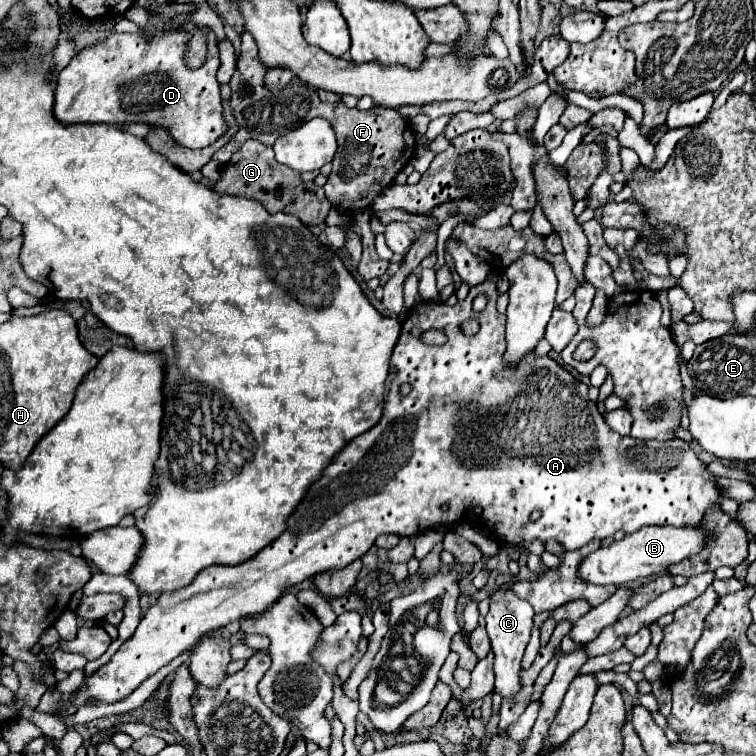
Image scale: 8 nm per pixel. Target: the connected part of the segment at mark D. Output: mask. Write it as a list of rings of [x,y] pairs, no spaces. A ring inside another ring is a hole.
[[[158,29],[158,35],[154,35],[154,39],[148,43],[144,37],[140,35],[118,35],[118,33],[112,33],[106,41],[98,43],[98,45],[92,45],[90,49],[82,49],[80,53],[76,53],[70,61],[70,65],[66,69],[60,71],[58,75],[58,85],[56,85],[56,91],[54,91],[54,117],[60,121],[60,123],[130,123],[130,121],[140,121],[140,123],[150,123],[150,121],[158,121],[158,125],[166,125],[170,129],[170,135],[182,143],[182,145],[188,145],[188,147],[206,147],[210,143],[214,143],[224,131],[226,131],[226,123],[222,119],[222,105],[220,105],[220,85],[216,81],[216,71],[218,71],[218,47],[216,47],[216,35],[214,33],[208,33],[208,59],[204,63],[204,67],[200,69],[186,69],[184,67],[184,61],[182,61],[182,53],[184,53],[184,45],[186,45],[186,33],[184,31],[170,31],[170,33],[164,33],[164,29]]]

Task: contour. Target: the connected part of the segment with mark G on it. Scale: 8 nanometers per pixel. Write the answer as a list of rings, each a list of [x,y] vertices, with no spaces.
[[[248,139],[232,155],[232,159],[222,169],[220,179],[212,185],[212,191],[216,191],[218,195],[236,195],[236,197],[254,199],[270,213],[282,211],[282,213],[296,215],[306,227],[322,225],[328,217],[328,211],[332,209],[322,187],[314,183],[304,183],[294,169],[286,165],[278,165],[272,147],[264,145],[258,139]]]

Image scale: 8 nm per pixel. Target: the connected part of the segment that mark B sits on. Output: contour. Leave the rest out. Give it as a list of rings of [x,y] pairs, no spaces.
[[[642,527],[630,535],[626,535],[622,541],[614,541],[610,547],[598,549],[586,557],[580,565],[580,577],[590,583],[598,585],[626,585],[644,577],[666,573],[670,565],[680,563],[682,559],[688,559],[696,553],[700,553],[706,543],[710,541],[710,535],[702,531],[700,527],[694,529],[666,529],[666,527]]]

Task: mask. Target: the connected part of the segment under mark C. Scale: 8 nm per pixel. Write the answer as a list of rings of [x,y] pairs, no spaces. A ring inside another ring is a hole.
[[[496,589],[492,593],[492,601],[490,601],[490,611],[486,615],[486,631],[492,643],[492,651],[494,651],[494,673],[496,673],[496,689],[494,693],[498,693],[504,699],[512,699],[514,695],[518,695],[522,691],[522,683],[520,683],[520,661],[524,655],[524,649],[530,641],[530,631],[532,631],[532,617],[534,617],[534,609],[528,601],[522,601],[516,593],[512,591],[500,591]]]

